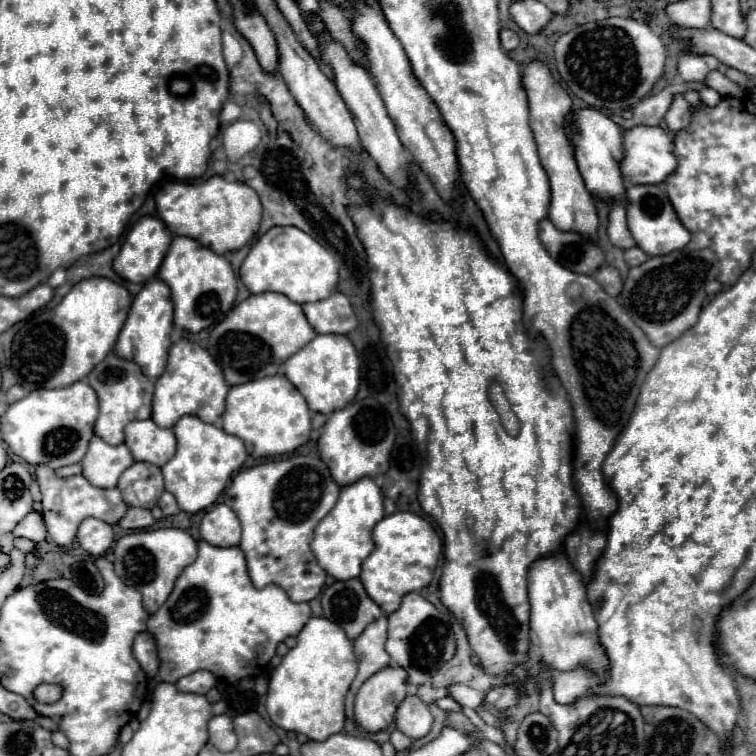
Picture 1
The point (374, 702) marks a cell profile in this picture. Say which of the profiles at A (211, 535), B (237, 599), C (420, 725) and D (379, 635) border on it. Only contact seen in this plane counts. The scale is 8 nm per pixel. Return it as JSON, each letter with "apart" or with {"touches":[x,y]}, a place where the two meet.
{"A":"apart","B":"apart","C":{"touches":[399,705]},"D":{"touches":[361,686]}}

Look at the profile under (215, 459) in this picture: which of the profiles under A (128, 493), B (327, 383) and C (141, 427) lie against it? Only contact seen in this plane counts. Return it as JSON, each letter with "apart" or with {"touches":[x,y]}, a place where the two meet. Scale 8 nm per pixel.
{"A":{"touches":[163,479]},"B":"apart","C":{"touches":[175,450]}}

